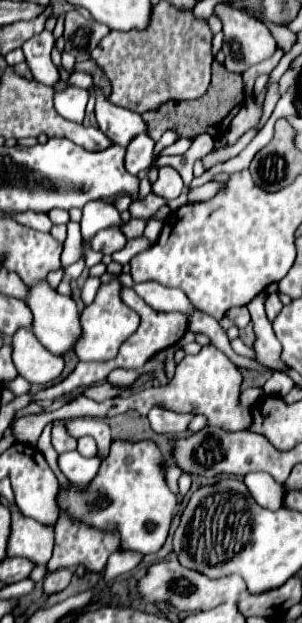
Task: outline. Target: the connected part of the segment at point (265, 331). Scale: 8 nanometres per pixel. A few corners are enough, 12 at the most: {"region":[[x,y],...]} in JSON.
{"region":[[264,293],[250,305],[258,363],[286,369],[272,323],[264,315]]}

